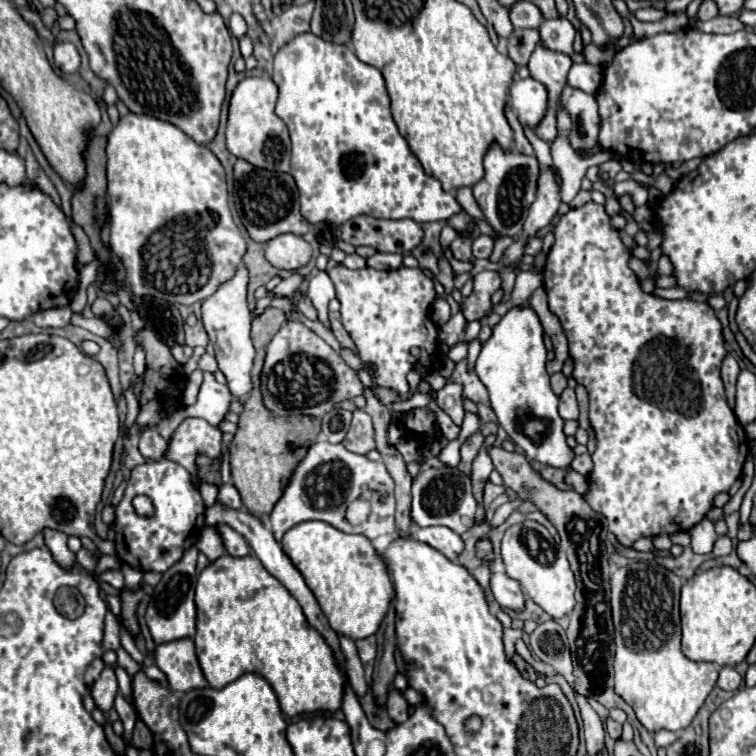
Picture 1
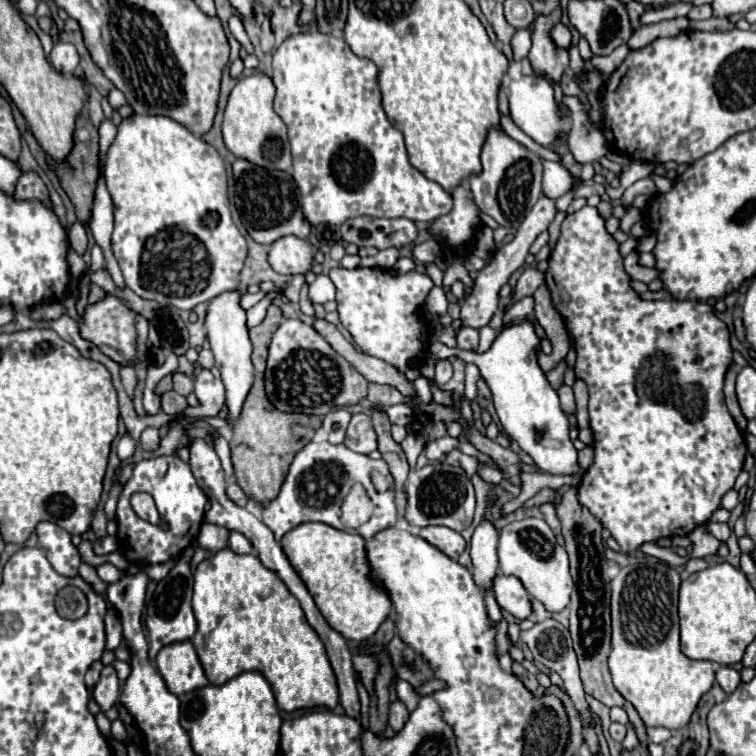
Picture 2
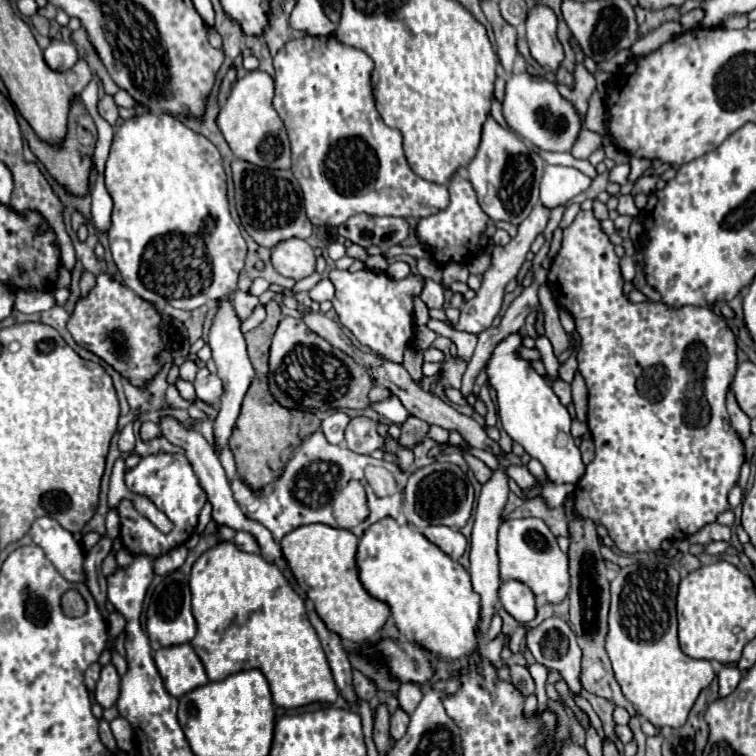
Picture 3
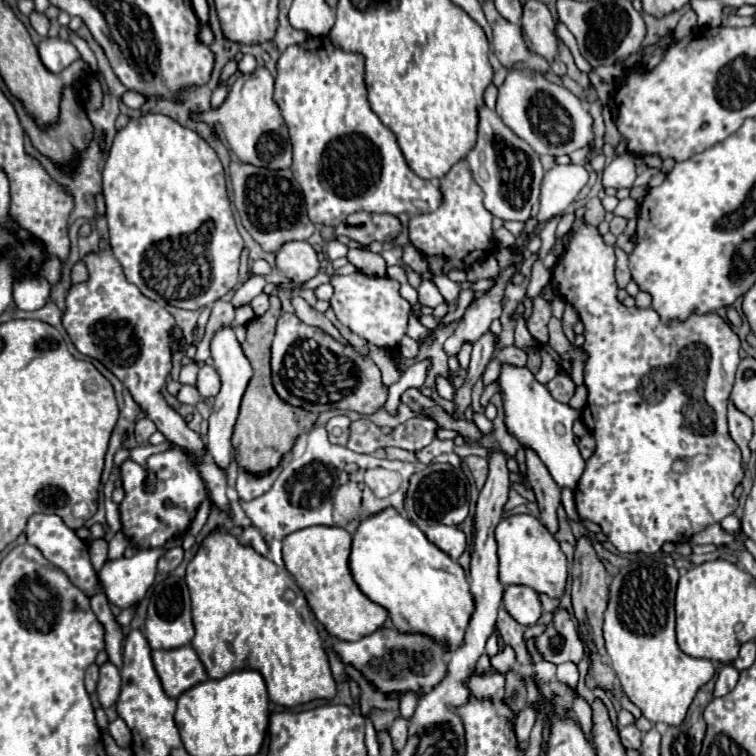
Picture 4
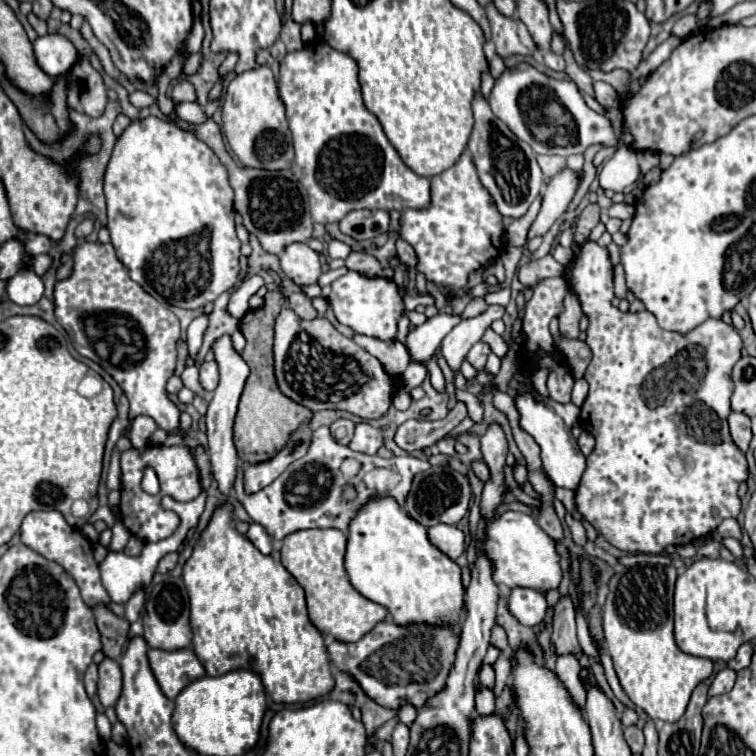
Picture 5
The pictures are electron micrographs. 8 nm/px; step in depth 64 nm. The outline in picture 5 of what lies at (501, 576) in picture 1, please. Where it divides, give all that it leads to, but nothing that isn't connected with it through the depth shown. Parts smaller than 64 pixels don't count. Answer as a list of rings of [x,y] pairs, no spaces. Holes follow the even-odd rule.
[[[514,588],[508,596],[510,614],[524,626],[538,626],[546,616],[546,598],[532,588]]]

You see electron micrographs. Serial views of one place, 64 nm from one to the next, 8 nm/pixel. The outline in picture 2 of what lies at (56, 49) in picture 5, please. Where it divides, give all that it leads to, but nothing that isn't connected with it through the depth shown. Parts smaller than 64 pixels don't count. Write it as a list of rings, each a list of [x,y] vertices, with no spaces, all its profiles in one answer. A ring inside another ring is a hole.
[[[56,42],[54,44],[54,50],[50,54],[50,60],[52,60],[52,66],[58,70],[58,72],[64,72],[64,74],[72,74],[80,62],[80,56],[74,48],[74,44],[68,44],[68,42]]]

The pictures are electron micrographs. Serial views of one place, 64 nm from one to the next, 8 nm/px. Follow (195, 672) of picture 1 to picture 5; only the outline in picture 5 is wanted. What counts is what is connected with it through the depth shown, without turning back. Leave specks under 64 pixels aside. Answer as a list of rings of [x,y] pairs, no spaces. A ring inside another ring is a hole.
[[[182,648],[182,650],[148,650],[150,668],[162,688],[162,692],[174,700],[192,680],[198,680],[200,676],[206,676],[204,666],[196,658],[194,650]]]

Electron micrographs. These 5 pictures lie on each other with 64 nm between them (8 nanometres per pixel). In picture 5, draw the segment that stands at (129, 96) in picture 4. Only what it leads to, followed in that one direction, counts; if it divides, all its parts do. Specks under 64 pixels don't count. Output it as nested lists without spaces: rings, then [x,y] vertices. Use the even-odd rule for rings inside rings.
[[[134,90],[130,92],[130,102],[136,106],[136,108],[144,108],[144,106],[152,106],[154,104],[154,98],[146,92],[140,92],[140,90]]]

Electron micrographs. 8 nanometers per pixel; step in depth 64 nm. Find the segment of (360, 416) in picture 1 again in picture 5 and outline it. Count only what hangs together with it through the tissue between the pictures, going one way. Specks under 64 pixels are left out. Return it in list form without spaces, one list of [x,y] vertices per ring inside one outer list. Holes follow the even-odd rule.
[[[360,422],[356,424],[356,432],[352,442],[348,444],[352,450],[356,452],[364,452],[364,454],[376,454],[376,450],[384,444],[384,436],[380,428],[370,426],[368,422]]]

